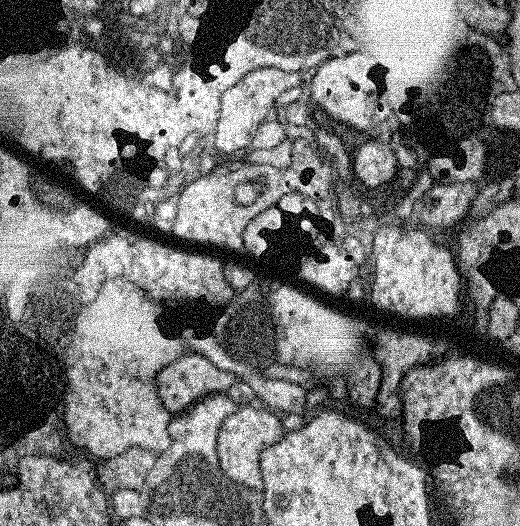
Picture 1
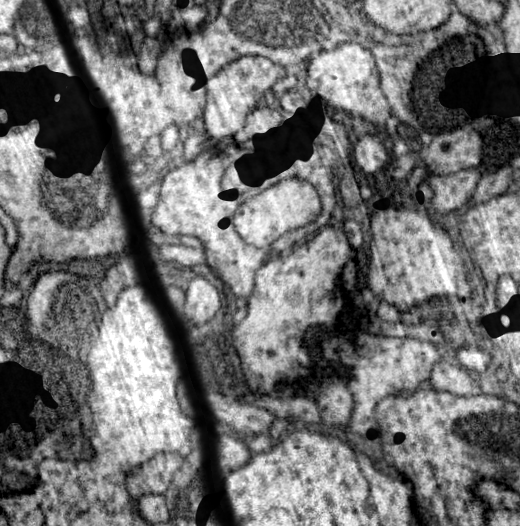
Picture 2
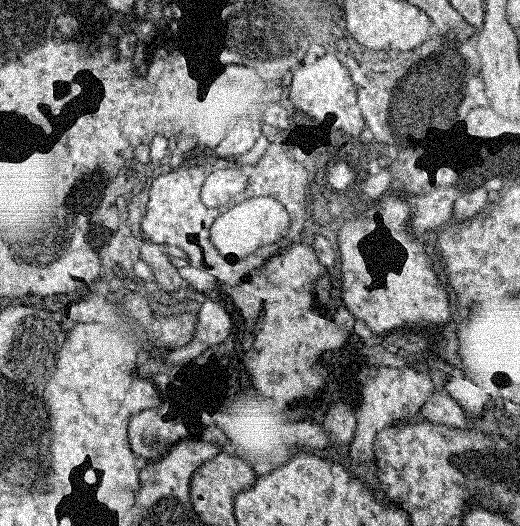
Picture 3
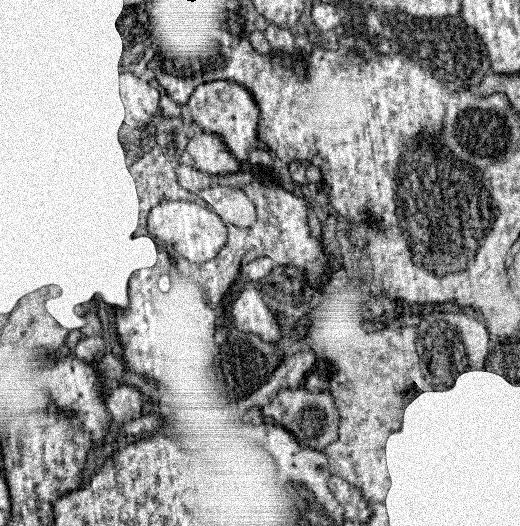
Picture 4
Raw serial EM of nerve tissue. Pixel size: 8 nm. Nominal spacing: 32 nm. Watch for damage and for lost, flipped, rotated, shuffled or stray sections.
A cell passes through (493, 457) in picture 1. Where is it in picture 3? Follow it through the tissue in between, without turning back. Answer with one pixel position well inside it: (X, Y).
(431, 471)

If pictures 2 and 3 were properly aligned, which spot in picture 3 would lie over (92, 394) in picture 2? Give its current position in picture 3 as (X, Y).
(47, 429)

